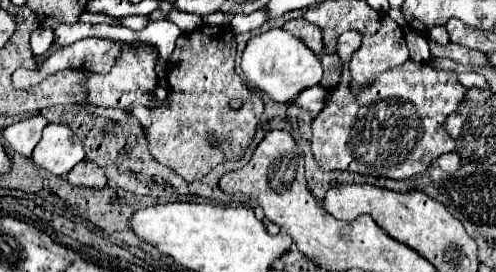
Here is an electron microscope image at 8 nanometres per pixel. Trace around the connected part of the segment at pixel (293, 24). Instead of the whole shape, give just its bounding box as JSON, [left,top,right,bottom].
[283,17,323,57]

